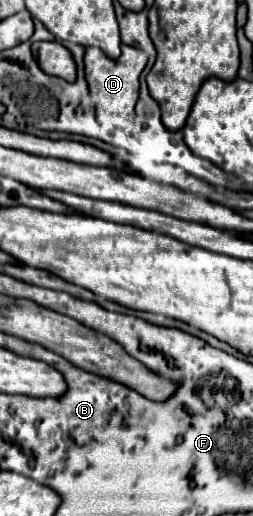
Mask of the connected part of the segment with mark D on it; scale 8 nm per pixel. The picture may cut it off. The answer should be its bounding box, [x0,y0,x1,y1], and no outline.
[84,44,148,144]

